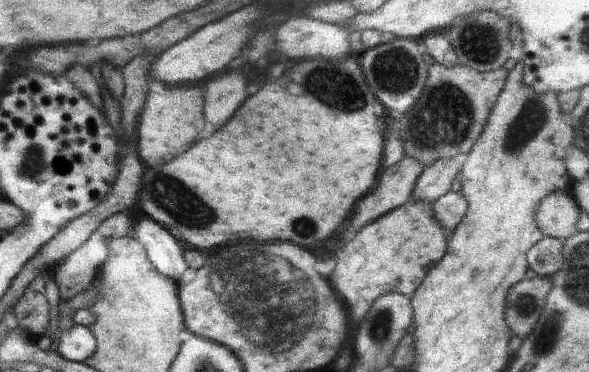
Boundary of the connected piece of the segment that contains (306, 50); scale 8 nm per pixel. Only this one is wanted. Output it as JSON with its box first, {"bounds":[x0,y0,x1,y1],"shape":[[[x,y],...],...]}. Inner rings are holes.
{"bounds":[273,16,349,58],"shape":[[[291,16],[273,32],[273,48],[289,58],[343,58],[349,54],[347,32],[335,24]]]}

